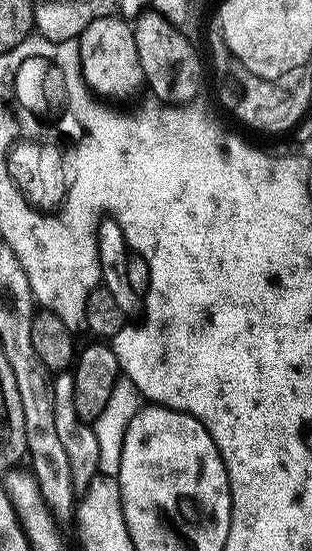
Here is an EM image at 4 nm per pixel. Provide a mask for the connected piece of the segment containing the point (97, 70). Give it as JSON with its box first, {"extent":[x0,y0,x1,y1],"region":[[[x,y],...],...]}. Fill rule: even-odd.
{"extent":[77,16,143,99],"region":[[[115,16],[92,20],[88,28],[84,28],[84,32],[78,35],[77,42],[82,79],[95,95],[105,96],[107,99],[126,98],[129,94],[137,92],[138,85],[140,87],[143,85],[134,27],[127,19]]]}

